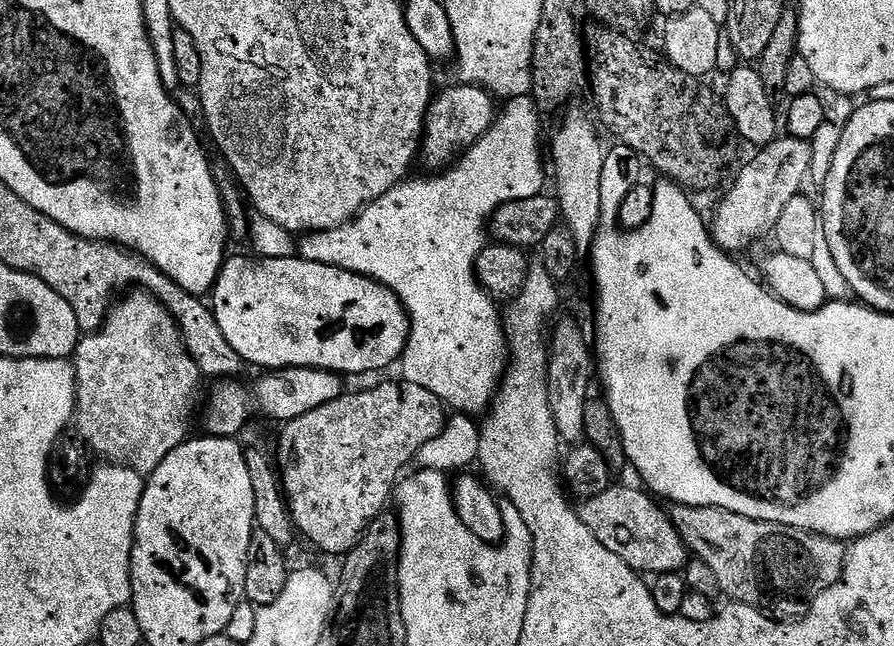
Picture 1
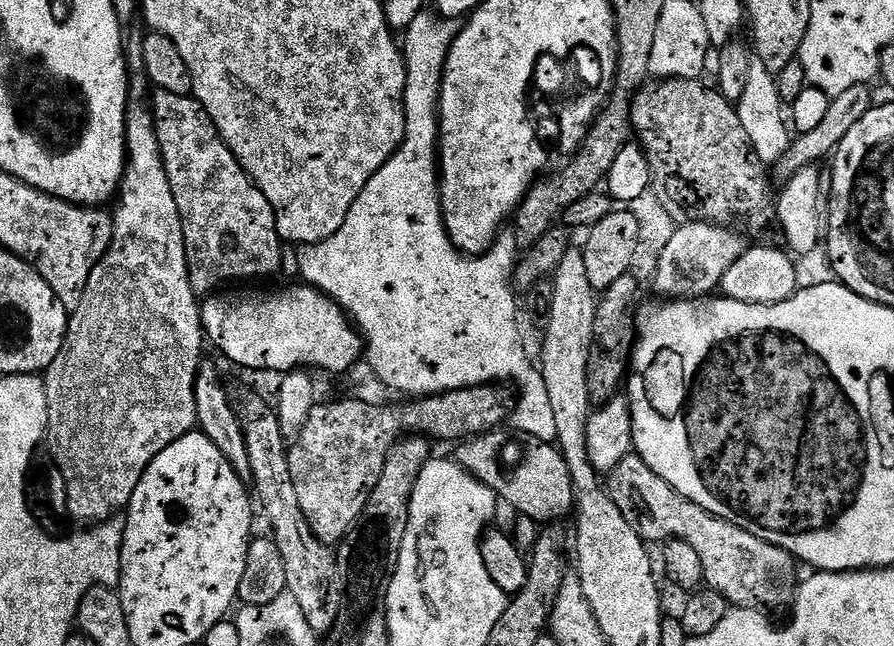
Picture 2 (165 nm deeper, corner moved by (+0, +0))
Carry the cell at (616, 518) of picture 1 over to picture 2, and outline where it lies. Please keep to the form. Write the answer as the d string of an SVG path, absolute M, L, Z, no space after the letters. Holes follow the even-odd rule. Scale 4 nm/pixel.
M497 430L485 432L461 443L454 455L455 463L461 464L475 480L487 484L501 501L504 500L513 508L513 513L529 515L537 522L560 522L563 516L571 517L576 502L576 491L572 488L570 470L566 466L564 456L555 443L540 439L539 435L528 432L504 432Z

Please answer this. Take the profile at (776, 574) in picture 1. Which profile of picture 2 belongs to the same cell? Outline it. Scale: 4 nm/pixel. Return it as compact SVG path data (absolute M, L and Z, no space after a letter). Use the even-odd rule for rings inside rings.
M635 454L627 456L613 472L607 473L606 487L610 498L622 510L622 518L634 526L634 530L646 542L660 540L667 542L670 540L681 540L690 542L690 547L698 553L698 559L702 562L702 574L704 584L714 589L718 594L727 598L729 605L738 608L756 608L769 610L768 608L780 608L783 604L791 605L796 598L798 579L796 580L796 568L798 561L795 556L791 556L782 546L774 546L738 526L734 522L722 516L710 514L702 506L698 506L690 498L678 494L670 482L666 482L646 462L641 456Z

